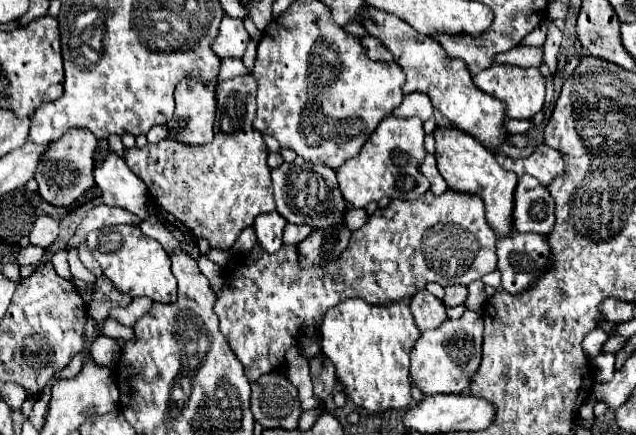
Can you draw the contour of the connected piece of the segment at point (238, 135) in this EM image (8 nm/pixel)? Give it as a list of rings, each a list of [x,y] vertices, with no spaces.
[[[252,75],[220,81],[218,89],[218,111],[214,123],[214,141],[206,147],[190,147],[176,139],[164,139],[160,143],[146,143],[146,147],[132,147],[124,151],[124,159],[136,177],[140,177],[154,201],[164,213],[180,221],[194,239],[206,239],[212,249],[230,251],[242,229],[252,227],[260,213],[274,211],[274,195],[270,191],[270,167],[266,163],[268,147],[262,135],[252,127],[256,115],[256,81]]]

